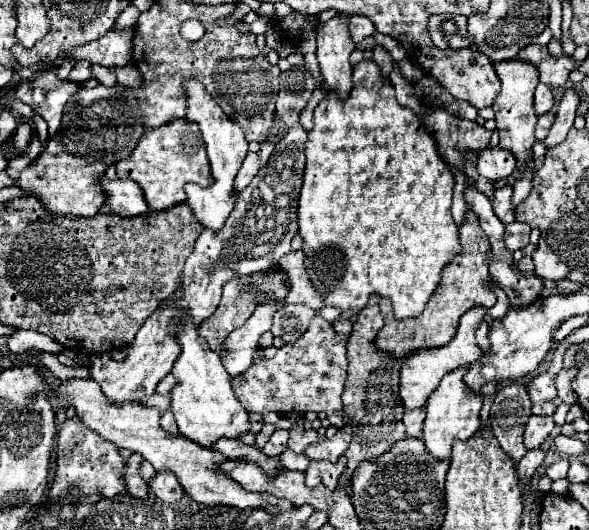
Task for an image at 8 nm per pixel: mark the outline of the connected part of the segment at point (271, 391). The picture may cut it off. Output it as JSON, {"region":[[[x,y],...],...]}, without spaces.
{"region":[[[314,317],[308,331],[296,341],[278,349],[272,359],[252,359],[250,369],[230,379],[240,405],[248,413],[308,413],[316,411],[328,417],[336,427],[344,425],[342,393],[346,383],[346,335],[338,335],[328,321]]]}

